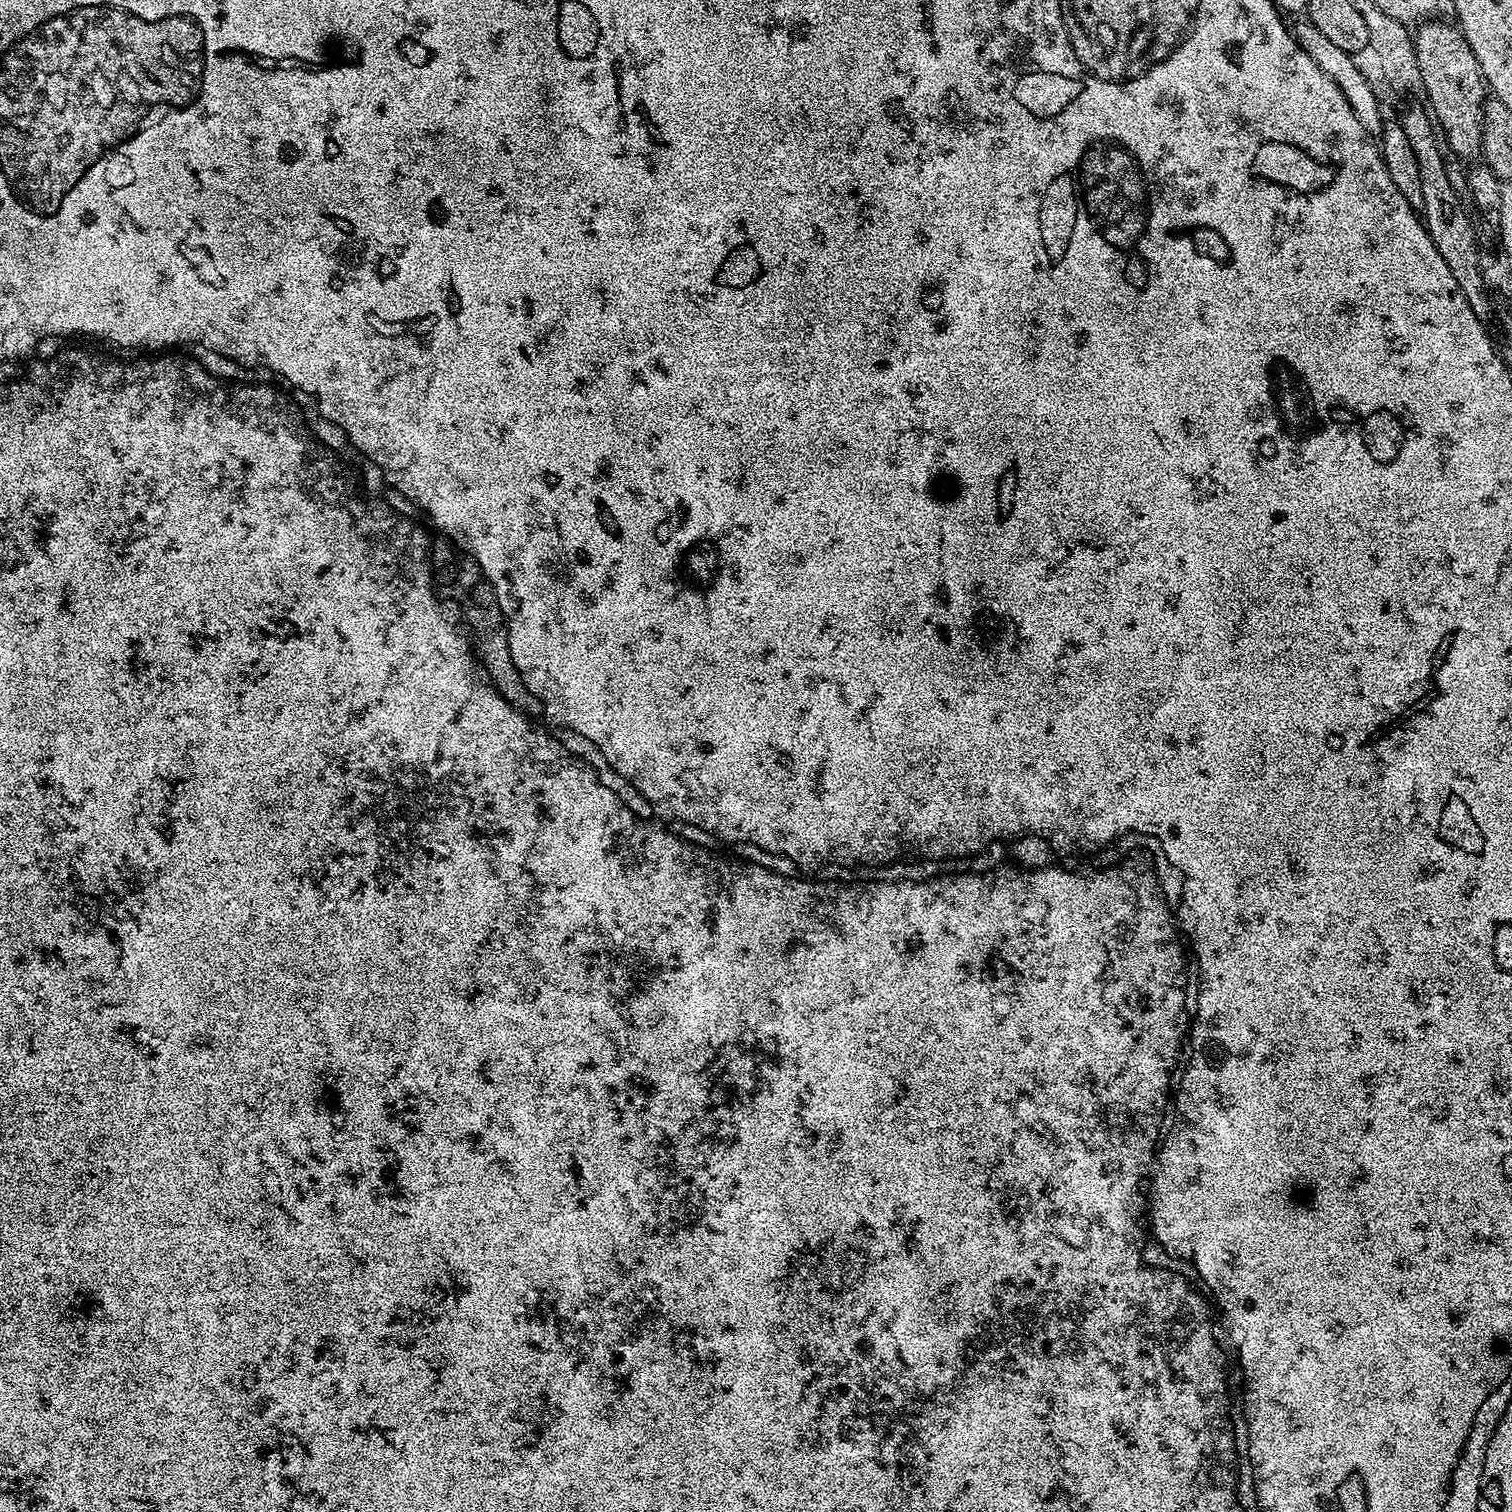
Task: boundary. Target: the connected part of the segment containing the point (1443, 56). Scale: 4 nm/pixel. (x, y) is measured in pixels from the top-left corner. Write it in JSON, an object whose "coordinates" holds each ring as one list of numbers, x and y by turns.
{"coordinates":[[1444,18,1424,21,1415,29,1414,41,1421,71,1420,87,1423,94,1428,95,1427,107,1434,115,1447,151,1452,151,1451,155,1456,158,1479,157,1483,146,1486,85,1478,58,1474,58,1474,50,1470,50,1470,42,1466,42,1455,23]]}

